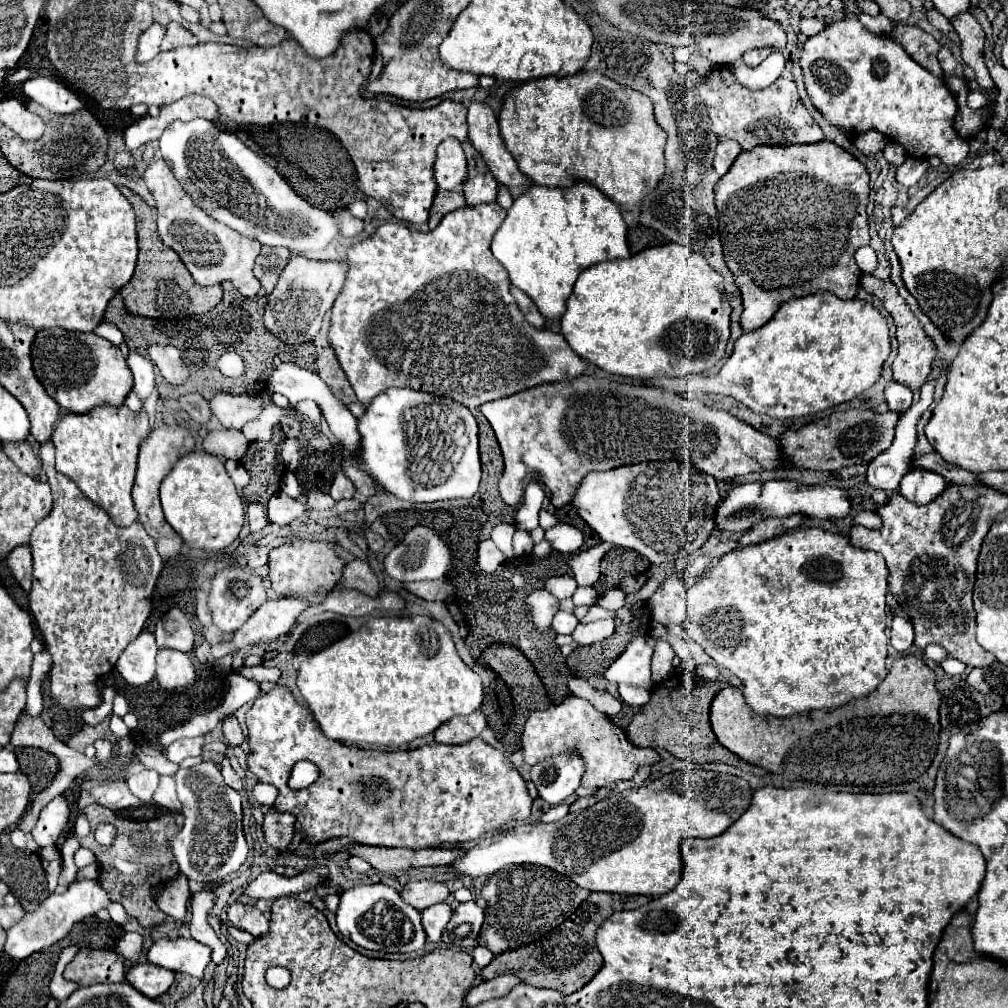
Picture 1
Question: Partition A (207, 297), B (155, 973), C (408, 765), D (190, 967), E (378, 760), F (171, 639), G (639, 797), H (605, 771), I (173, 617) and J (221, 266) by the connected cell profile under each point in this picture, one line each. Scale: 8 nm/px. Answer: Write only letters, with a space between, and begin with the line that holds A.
A
B
C E
D
F I
G
H
J

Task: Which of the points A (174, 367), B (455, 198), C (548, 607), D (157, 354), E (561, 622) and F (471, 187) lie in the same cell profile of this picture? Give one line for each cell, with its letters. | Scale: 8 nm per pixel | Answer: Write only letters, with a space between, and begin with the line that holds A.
A D
B
C
E
F

